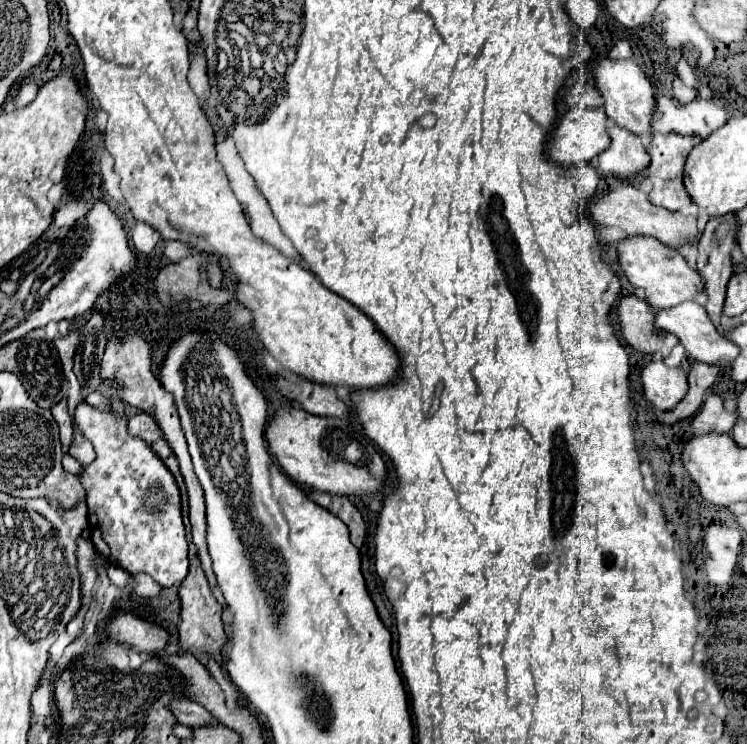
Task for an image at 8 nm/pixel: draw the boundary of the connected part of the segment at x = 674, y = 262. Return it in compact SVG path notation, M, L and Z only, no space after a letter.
M654 237L622 239L616 245L616 253L618 253L618 265L620 265L622 273L632 283L632 287L644 289L644 293L646 293L644 299L652 309L668 309L682 301L694 299L700 293L700 289L704 287L698 271L688 267L686 259L680 253L676 249L660 243Z

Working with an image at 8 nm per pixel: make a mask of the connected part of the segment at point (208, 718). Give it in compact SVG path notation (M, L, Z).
M174 699L172 703L168 703L168 709L174 713L174 719L182 725L212 725L212 723L218 723L204 707L198 707L196 703L192 701L180 701L180 699Z

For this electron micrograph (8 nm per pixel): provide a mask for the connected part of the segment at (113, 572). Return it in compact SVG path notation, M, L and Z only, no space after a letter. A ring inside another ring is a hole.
M110 567L110 569L108 569L108 577L110 577L110 581L112 581L114 585L118 585L118 587L124 587L126 581L128 581L128 573L126 573L122 567Z

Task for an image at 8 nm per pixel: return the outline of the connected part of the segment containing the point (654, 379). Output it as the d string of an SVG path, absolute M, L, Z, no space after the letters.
M662 361L648 363L640 379L644 395L656 411L672 411L688 391L686 375L678 367L668 369Z

